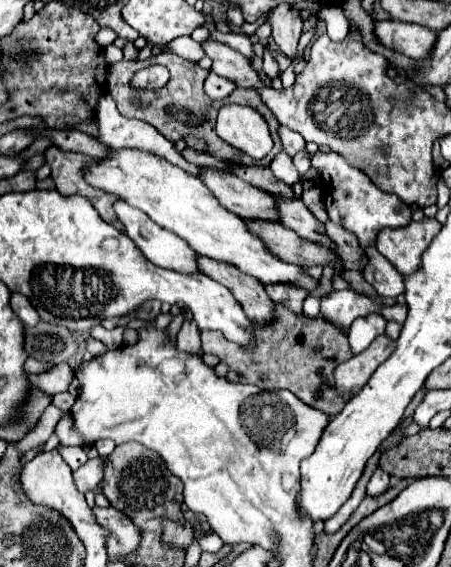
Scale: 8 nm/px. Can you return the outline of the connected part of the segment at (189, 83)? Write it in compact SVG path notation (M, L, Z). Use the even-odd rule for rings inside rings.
M159 53L157 57L149 57L149 59L145 59L144 61L132 62L131 68L133 68L134 71L138 71L148 67L150 64L162 63L162 65L169 69L171 79L169 79L167 85L161 87L159 91L135 91L135 89L130 87L131 81L129 81L129 75L133 75L133 71L129 73L129 63L131 63L131 61L125 61L125 59L123 59L113 65L113 67L109 69L109 73L107 73L107 91L113 95L113 99L115 99L115 103L117 103L117 109L119 109L119 113L121 113L123 117L147 121L147 123L151 123L163 137L167 137L171 143L175 143L175 141L179 141L179 139L185 139L185 143L187 143L189 149L193 149L193 151L197 151L197 153L209 153L209 155L213 155L215 159L225 161L225 163L267 167L267 165L273 161L273 157L283 149L283 147L281 147L281 141L279 141L279 137L277 137L277 121L275 121L275 117L273 117L271 111L259 101L259 97L253 97L253 99L249 97L249 89L235 89L225 101L213 101L213 99L203 91L203 81L205 81L205 77L209 75L207 69L201 69L197 63L187 61L187 59L183 59L183 57L175 55L175 53ZM133 97L139 97L139 99L143 101L143 105L141 105L139 109L135 109L135 107L131 105L131 99L133 99ZM223 103L251 105L253 109L257 109L259 113L265 115L265 119L267 119L267 123L269 123L269 127L271 127L271 133L275 133L275 137L273 137L275 145L273 145L273 149L269 151L269 155L267 155L265 159L255 161L255 159L243 155L241 151L233 149L233 147L231 147L229 143L225 143L223 139L219 139L219 135L215 133L215 117L217 117L219 105L223 105Z

